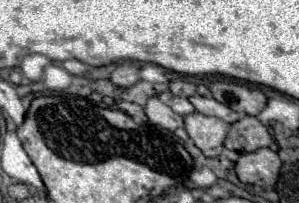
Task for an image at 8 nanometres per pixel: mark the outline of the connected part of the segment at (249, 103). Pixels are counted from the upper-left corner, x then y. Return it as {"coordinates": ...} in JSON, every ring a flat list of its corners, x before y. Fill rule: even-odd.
{"coordinates":[[214,81,210,85,210,91,216,101,228,105,230,109,246,115,258,115,268,99,260,89,250,89,240,83,226,83,226,81]]}

